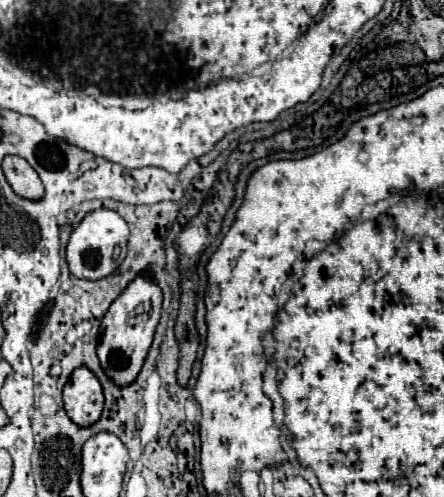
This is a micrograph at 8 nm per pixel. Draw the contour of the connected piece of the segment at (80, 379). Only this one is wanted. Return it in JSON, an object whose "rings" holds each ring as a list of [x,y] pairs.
{"rings":[[[76,368],[64,386],[64,408],[78,426],[94,424],[104,406],[100,380],[86,368]]]}

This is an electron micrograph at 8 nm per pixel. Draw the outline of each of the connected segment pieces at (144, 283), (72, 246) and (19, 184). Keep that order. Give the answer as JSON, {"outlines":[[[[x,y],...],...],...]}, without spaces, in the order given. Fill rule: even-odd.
{"outlines":[[[[144,272],[142,276],[136,276],[124,288],[124,292],[110,304],[110,308],[102,320],[102,326],[100,326],[98,358],[102,362],[104,372],[108,374],[108,378],[114,384],[118,384],[118,386],[132,384],[136,380],[136,376],[140,374],[140,368],[142,368],[148,348],[152,344],[154,330],[160,320],[160,312],[162,312],[162,290],[158,288],[154,276],[150,276],[148,272]],[[140,306],[144,308],[144,312],[138,316],[130,316]]],[[[98,208],[98,210],[88,212],[84,220],[70,234],[70,240],[66,246],[66,262],[70,266],[70,272],[86,280],[100,280],[112,274],[126,258],[128,236],[130,236],[128,224],[118,212],[108,210],[108,208]]],[[[6,156],[2,162],[4,176],[14,192],[28,200],[40,200],[44,196],[42,180],[38,178],[36,170],[20,156]]]]}

